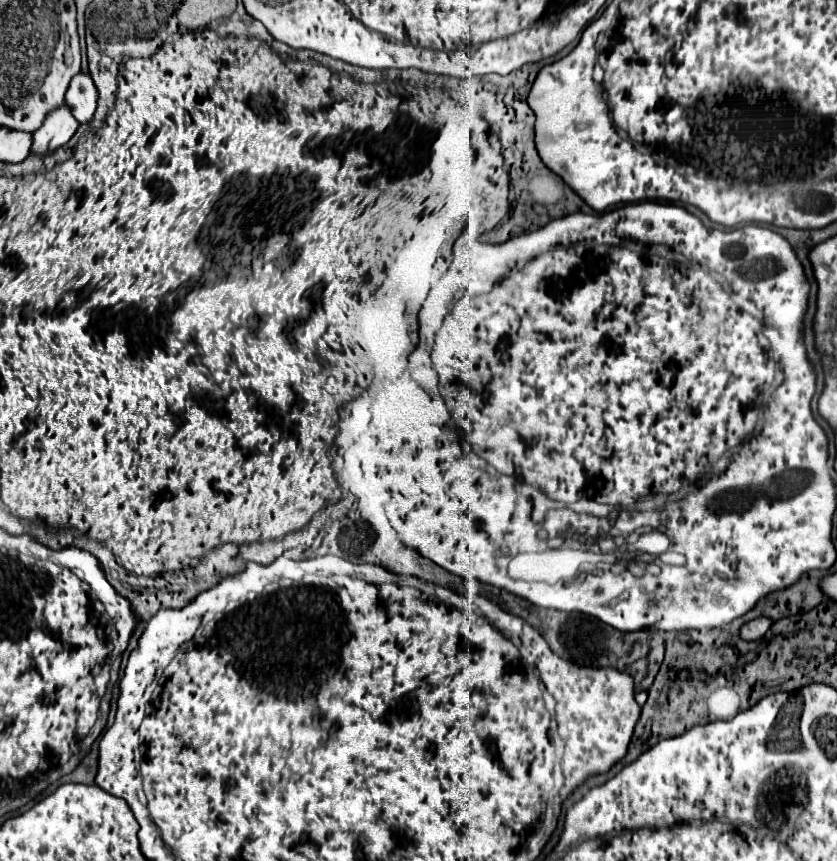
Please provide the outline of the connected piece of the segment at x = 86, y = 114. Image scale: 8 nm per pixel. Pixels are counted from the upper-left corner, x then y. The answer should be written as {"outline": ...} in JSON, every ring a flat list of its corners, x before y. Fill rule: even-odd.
{"outline":[[78,72,66,92,66,102,72,106,72,114,78,118,80,124,88,122,94,116,98,100,98,90,86,72]]}

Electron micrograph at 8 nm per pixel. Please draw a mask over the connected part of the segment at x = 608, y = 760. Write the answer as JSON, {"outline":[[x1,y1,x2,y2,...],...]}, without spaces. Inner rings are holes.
{"outline":[[552,652,552,696,556,700,556,720,558,732,566,740,562,768,564,786,562,796,556,796,554,814,558,818,560,806,580,784,584,784,594,774,606,774,616,762,620,762,632,740,634,726,640,718,640,706,634,700,634,680,632,676,618,672,614,668,594,668,576,666,558,658]]}

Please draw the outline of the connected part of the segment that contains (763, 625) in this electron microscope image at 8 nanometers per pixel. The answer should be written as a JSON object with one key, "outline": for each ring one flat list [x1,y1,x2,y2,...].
{"outline":[[762,616,762,618,756,618,756,620,752,620,752,622,748,622,748,624,744,624,742,626,742,630,740,630,740,636,744,638,744,640,758,640,758,638,762,638,764,634,766,634,766,630,772,626,772,620,770,618,766,618,766,616]]}

